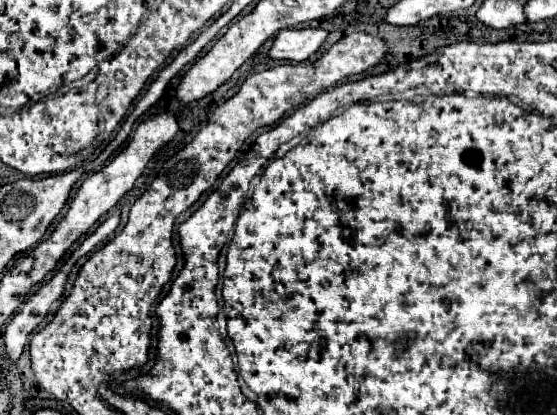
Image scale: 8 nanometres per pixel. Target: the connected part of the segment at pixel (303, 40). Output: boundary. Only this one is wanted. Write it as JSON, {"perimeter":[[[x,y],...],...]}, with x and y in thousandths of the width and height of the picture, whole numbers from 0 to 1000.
{"perimeter":[[[503,72],[492,92],[492,106],[481,125],[488,145],[521,145],[521,149],[549,149],[585,96],[585,72]]]}

